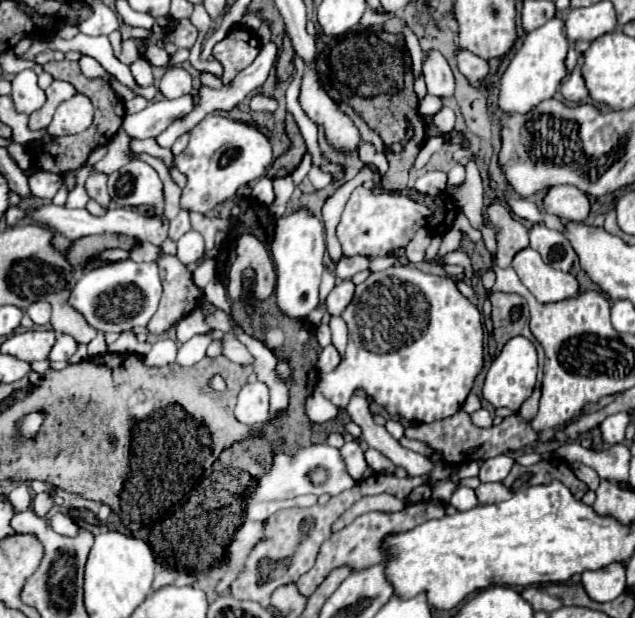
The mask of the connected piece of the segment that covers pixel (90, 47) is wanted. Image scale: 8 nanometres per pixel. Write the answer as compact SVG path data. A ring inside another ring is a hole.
M78 33L74 39L70 39L70 41L64 41L64 39L50 39L48 41L50 43L50 47L54 49L54 51L70 51L70 49L74 49L74 51L80 51L80 53L84 53L84 55L90 55L90 57L94 57L110 75L114 75L120 83L124 83L124 85L128 85L130 89L134 89L138 95L142 95L148 103L152 103L154 101L154 97L156 97L156 87L146 87L146 89L142 89L142 87L138 87L136 85L136 81L134 81L134 77L132 77L132 73L130 73L130 67L128 65L124 65L124 63L120 63L116 57L114 57L114 53L112 53L112 45L110 45L110 41L108 41L108 37L88 37L88 35L82 35L82 33Z

